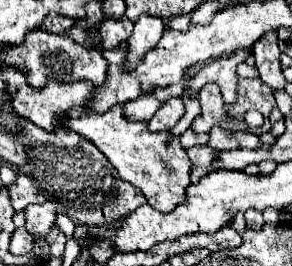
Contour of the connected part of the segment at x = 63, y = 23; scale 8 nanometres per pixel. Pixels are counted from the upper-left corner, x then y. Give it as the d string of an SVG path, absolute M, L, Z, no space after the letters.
M48 16L46 22L44 22L44 30L52 32L52 34L66 34L70 28L74 26L74 20L68 18L68 16Z

